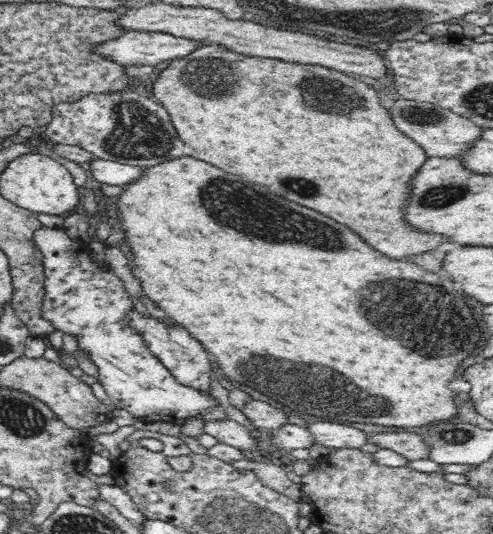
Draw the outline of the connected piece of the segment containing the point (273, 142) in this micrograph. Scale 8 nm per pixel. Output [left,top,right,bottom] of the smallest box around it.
[151,43,441,258]

